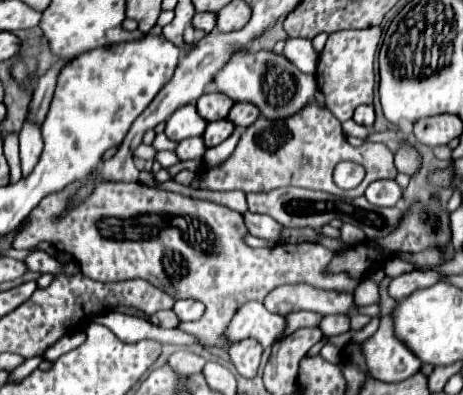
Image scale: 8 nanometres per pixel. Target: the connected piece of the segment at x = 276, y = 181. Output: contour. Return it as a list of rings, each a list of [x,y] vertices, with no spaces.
[[[315,99],[305,105],[305,109],[297,111],[293,117],[285,121],[267,121],[259,117],[239,139],[233,157],[225,161],[225,165],[199,172],[191,185],[200,189],[213,191],[243,191],[243,193],[269,192],[279,187],[295,185],[303,189],[327,191],[327,193],[359,193],[365,191],[339,191],[333,183],[333,167],[339,161],[355,161],[365,167],[369,183],[375,179],[395,179],[397,169],[393,165],[393,153],[383,143],[369,143],[361,147],[351,147],[345,141],[345,133],[341,131],[341,122],[329,113],[327,107],[319,105]]]

